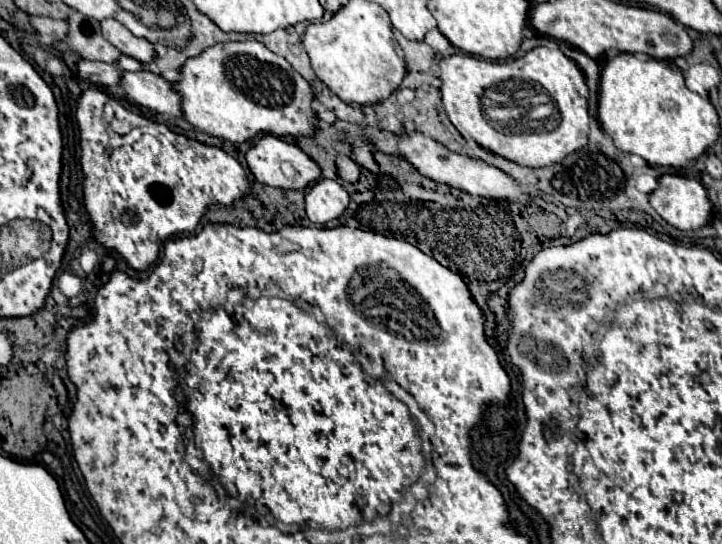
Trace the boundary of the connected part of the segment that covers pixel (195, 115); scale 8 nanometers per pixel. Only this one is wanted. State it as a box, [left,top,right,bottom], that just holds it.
[172,42,316,142]

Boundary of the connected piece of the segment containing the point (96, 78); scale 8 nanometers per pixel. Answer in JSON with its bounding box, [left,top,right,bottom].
[76,58,122,86]

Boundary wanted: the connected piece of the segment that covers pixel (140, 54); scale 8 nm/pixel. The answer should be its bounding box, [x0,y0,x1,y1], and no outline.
[100,18,154,62]

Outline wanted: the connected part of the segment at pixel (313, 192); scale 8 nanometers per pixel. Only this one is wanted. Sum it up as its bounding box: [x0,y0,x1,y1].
[304,178,348,224]

